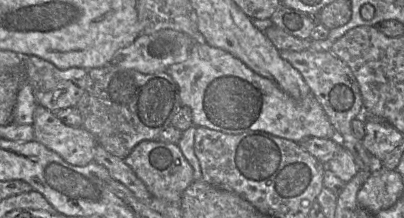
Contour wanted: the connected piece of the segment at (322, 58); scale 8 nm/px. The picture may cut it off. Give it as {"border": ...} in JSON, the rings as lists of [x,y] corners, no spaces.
{"border":[[[312,48],[304,51],[280,50],[279,56],[302,75],[336,131],[336,138],[353,156],[358,170],[373,171],[381,166],[353,133],[351,122],[363,114],[363,100],[358,82],[349,66],[327,49]]]}

